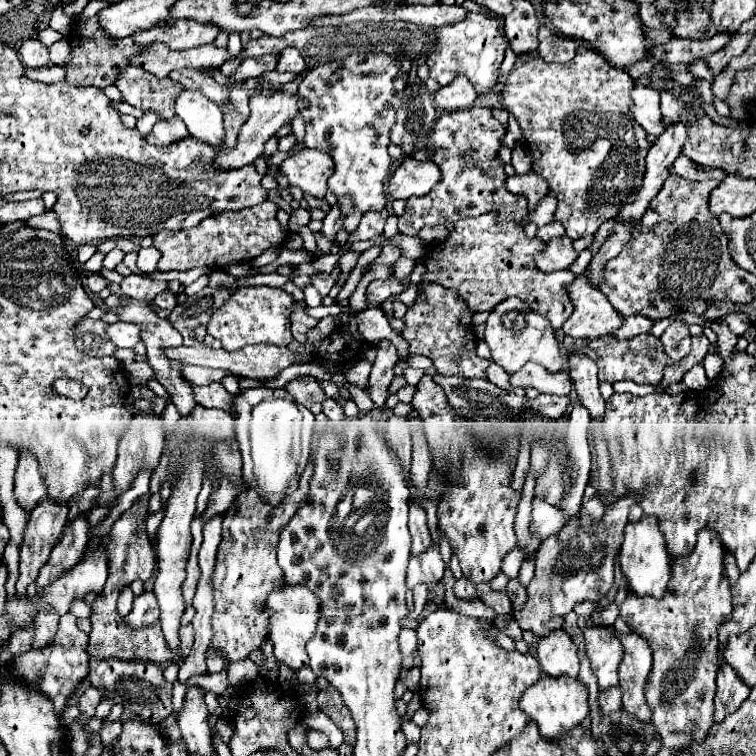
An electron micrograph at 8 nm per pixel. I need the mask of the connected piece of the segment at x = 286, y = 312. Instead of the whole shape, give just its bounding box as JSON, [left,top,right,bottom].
[208,287,294,351]

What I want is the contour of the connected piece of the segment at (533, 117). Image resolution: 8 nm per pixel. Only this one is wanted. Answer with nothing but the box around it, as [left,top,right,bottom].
[500,47,650,239]

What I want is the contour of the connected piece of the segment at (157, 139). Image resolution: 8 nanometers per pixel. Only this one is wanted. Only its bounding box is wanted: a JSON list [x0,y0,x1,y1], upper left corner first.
[148,119,188,145]

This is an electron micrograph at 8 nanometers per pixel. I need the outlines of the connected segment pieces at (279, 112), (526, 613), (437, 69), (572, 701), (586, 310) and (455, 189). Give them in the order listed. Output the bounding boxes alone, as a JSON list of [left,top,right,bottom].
[[212,89,298,171],[512,493,642,637],[426,13,506,95],[520,675,588,741],[562,275,624,339],[400,107,528,235]]

